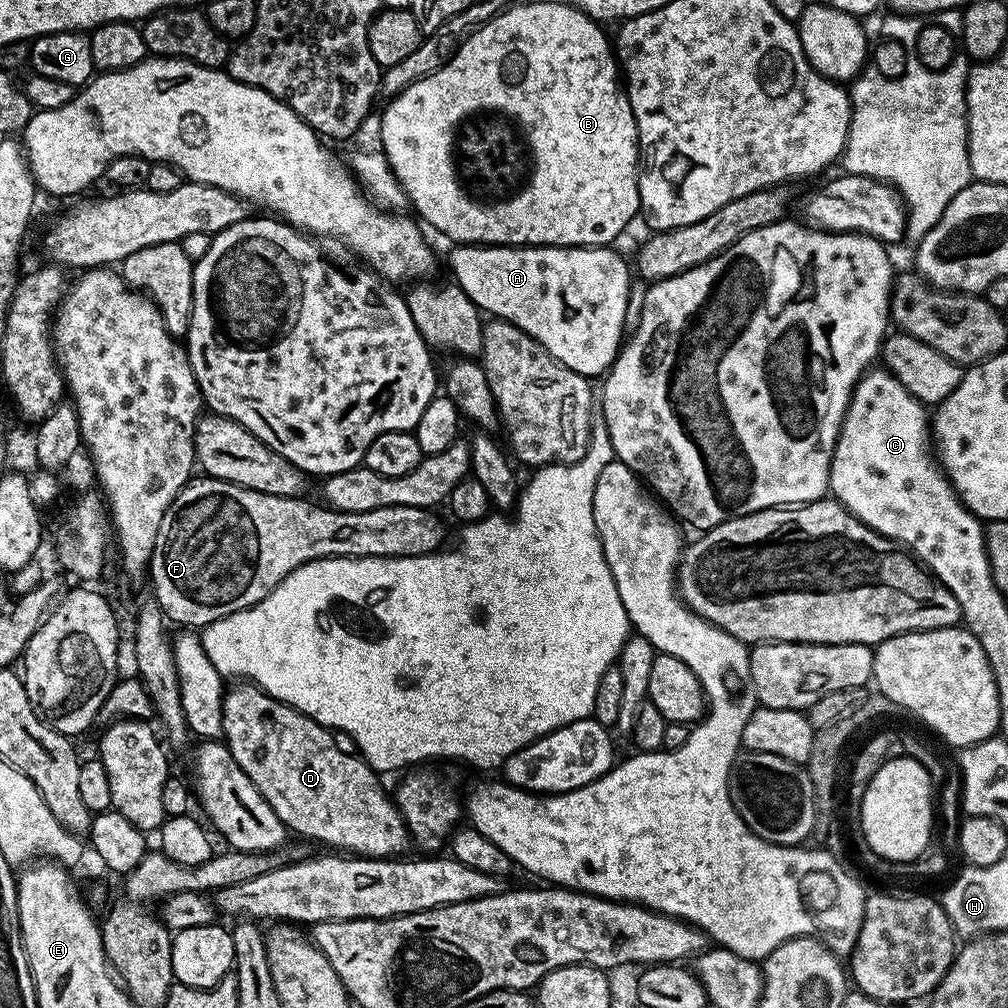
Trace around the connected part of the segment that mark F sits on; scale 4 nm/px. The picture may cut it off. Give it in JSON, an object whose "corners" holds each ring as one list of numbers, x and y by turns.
{"corners":[[201,475,193,478,183,490,176,495,174,502,166,510,162,518,162,526,158,530,158,538,154,542,152,551,152,563,150,565,150,581,154,591,154,599,160,604,160,611,169,621,183,626,188,630,203,630,215,620,226,618,230,614,240,612,244,608,253,608,266,594,273,592,277,586,285,580,291,572,298,570,306,562,325,560,331,556,425,556,431,552,441,551,444,544,444,524,435,515,431,508,419,508,418,506,382,506,378,510,362,510,361,512,343,512,337,508,329,508,321,503,311,504,308,498,294,496,275,496,274,494,262,494,258,490,250,490,246,486,236,485,234,482,212,479,211,476]]}

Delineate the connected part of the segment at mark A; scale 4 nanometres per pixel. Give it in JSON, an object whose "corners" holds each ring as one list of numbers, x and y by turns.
{"corners":[[461,244,453,247,452,272,455,283,471,298,481,310,481,313,498,320,508,320,518,326,526,334,530,334,558,362,562,362,570,370,589,378,603,377,616,361,616,354,622,347,626,336,624,320,629,319,628,302,628,264,613,249,608,246,493,246,490,244]]}

